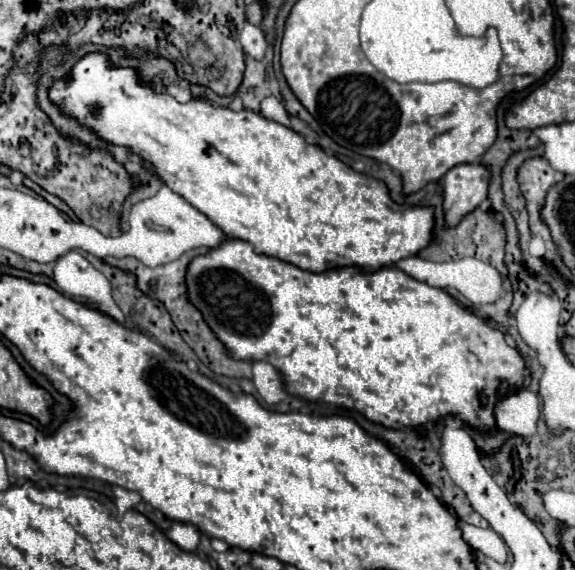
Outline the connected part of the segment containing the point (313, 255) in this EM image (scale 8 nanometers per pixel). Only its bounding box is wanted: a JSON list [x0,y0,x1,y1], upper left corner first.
[50,53,434,273]

